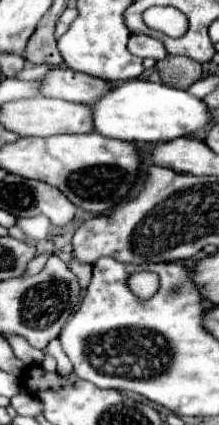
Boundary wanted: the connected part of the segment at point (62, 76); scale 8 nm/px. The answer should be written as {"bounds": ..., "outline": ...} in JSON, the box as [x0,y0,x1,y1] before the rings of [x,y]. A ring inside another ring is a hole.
{"bounds":[39,68,109,106],"outline":[[[53,68],[39,80],[41,96],[69,100],[69,102],[81,102],[87,106],[93,106],[101,94],[109,92],[109,82],[73,72],[69,68]]]}

